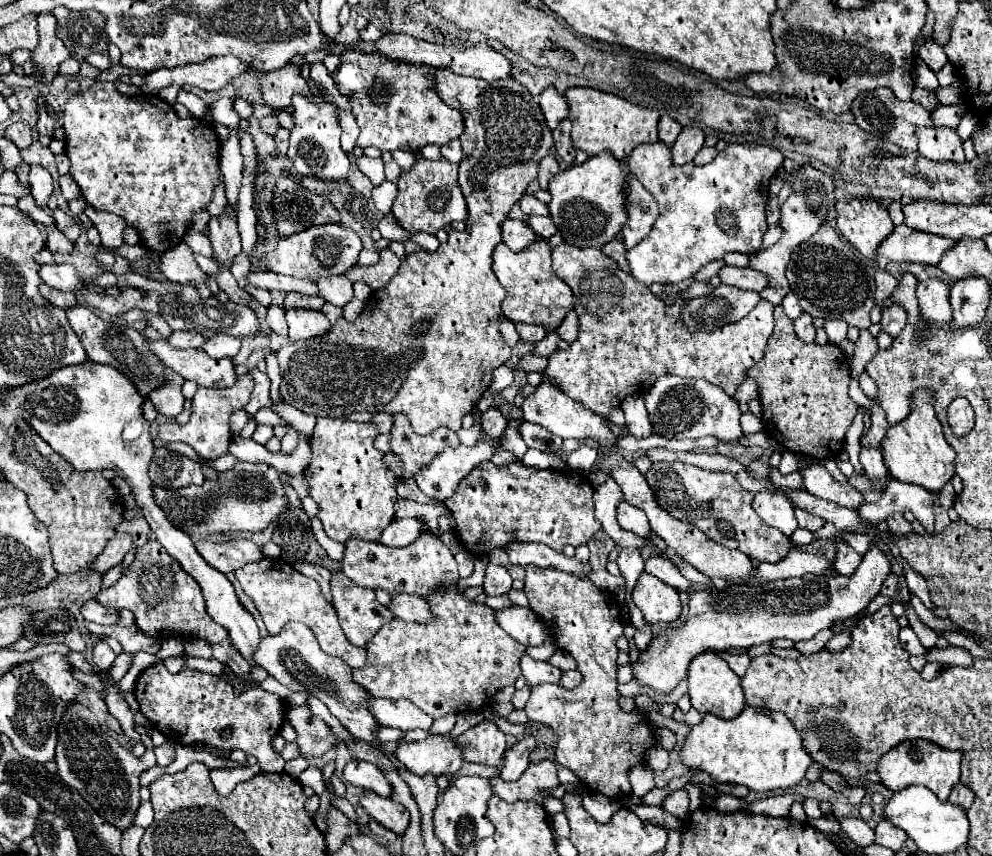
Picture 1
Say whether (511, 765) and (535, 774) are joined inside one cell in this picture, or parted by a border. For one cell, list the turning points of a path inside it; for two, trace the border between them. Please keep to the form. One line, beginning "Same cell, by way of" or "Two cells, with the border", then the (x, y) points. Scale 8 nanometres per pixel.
Two cells, with the border (499, 777), (507, 782), (516, 782), (526, 772), (526, 768), (531, 763)

